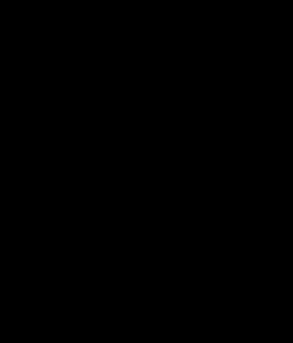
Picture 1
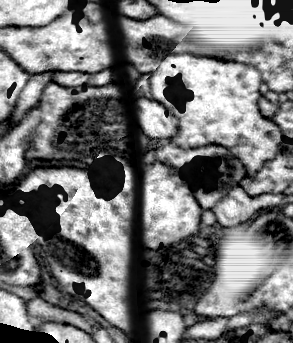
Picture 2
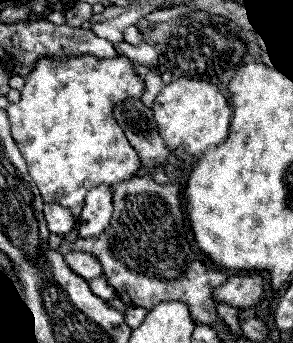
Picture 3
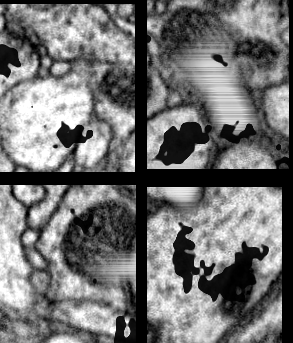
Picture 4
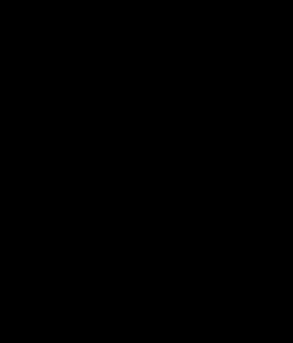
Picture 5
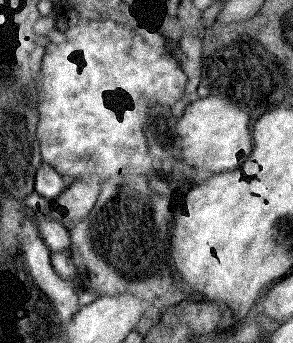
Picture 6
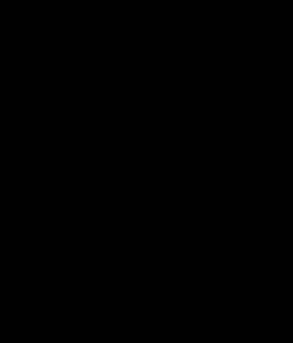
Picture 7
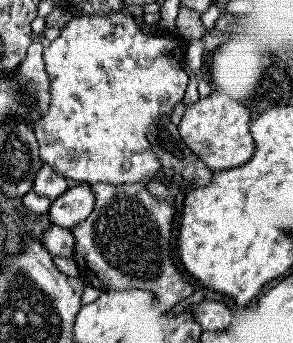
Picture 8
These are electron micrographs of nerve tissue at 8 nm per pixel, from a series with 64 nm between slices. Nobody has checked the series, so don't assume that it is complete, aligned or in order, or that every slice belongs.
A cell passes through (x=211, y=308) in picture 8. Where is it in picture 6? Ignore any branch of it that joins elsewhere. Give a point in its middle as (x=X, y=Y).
(x=202, y=318)

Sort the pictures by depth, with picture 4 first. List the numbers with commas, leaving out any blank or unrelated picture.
4, 2, 3, 6, 8

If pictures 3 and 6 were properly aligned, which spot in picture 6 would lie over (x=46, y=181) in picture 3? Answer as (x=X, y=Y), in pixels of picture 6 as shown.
(x=50, y=141)

